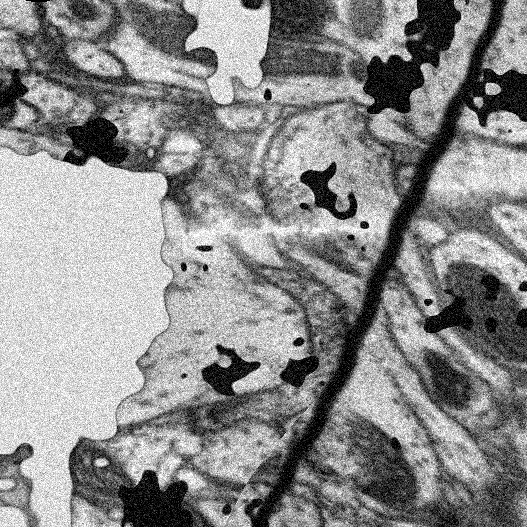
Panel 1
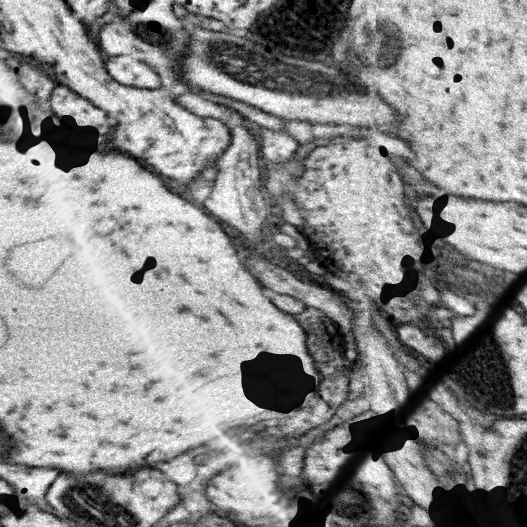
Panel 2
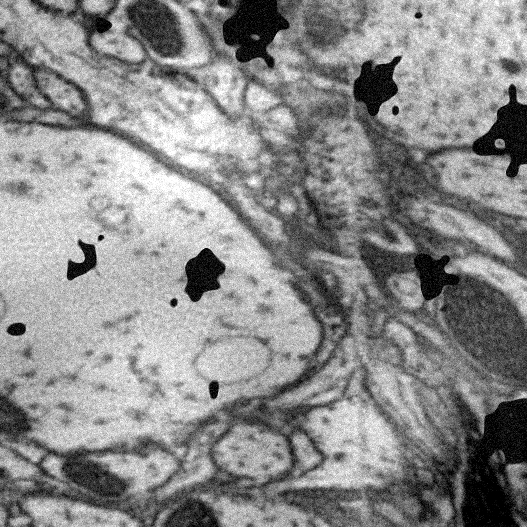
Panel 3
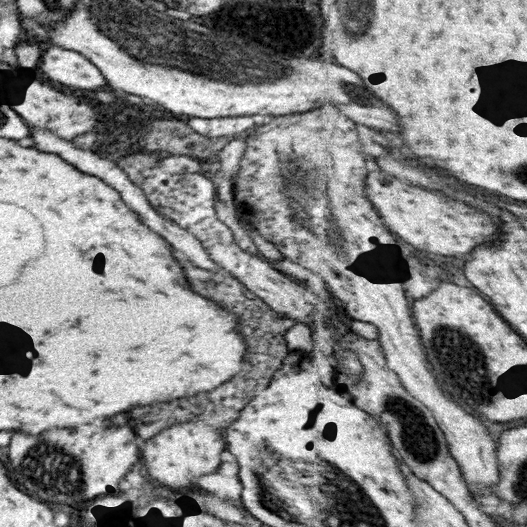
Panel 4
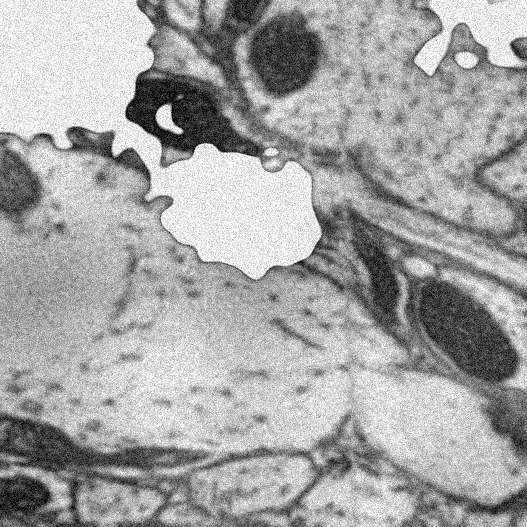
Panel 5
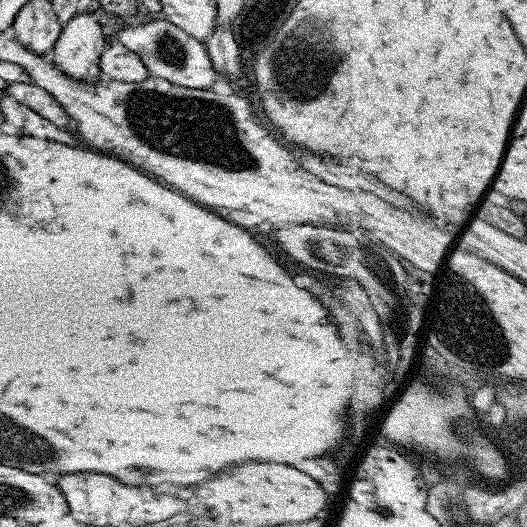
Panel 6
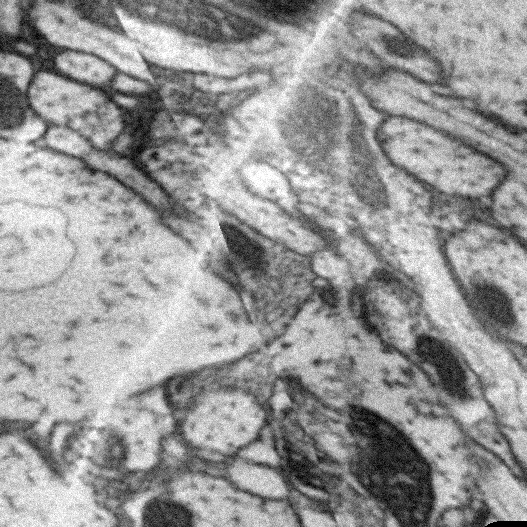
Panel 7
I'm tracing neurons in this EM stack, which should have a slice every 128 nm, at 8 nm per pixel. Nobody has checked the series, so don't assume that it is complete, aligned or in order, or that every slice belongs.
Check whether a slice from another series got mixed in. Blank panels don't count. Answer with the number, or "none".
none

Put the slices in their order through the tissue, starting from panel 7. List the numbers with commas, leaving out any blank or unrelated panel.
7, 4, 1, 2, 3, 6, 5

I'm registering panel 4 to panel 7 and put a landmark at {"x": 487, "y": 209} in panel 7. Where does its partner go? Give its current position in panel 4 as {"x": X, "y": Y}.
{"x": 463, "y": 268}

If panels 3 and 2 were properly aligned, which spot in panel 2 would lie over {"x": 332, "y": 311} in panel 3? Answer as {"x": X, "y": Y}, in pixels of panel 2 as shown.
{"x": 341, "y": 356}

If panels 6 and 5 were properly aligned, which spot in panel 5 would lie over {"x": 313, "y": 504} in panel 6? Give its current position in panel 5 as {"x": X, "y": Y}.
{"x": 305, "y": 479}

